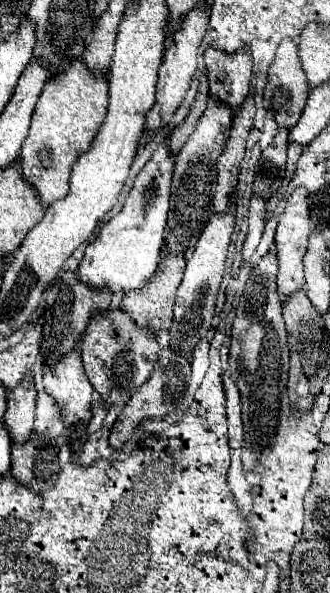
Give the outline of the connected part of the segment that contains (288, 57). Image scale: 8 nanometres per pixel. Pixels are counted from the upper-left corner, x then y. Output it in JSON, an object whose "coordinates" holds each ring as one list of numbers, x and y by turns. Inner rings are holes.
{"coordinates":[[284,37,278,51,276,51,276,59,272,63,272,67,268,69,268,85,264,89,264,107,266,111,270,111,276,119,276,123,280,127,294,127,300,119,300,113,306,105,310,87,306,81,306,73,302,73,302,63,298,57,298,45,294,39]]}

